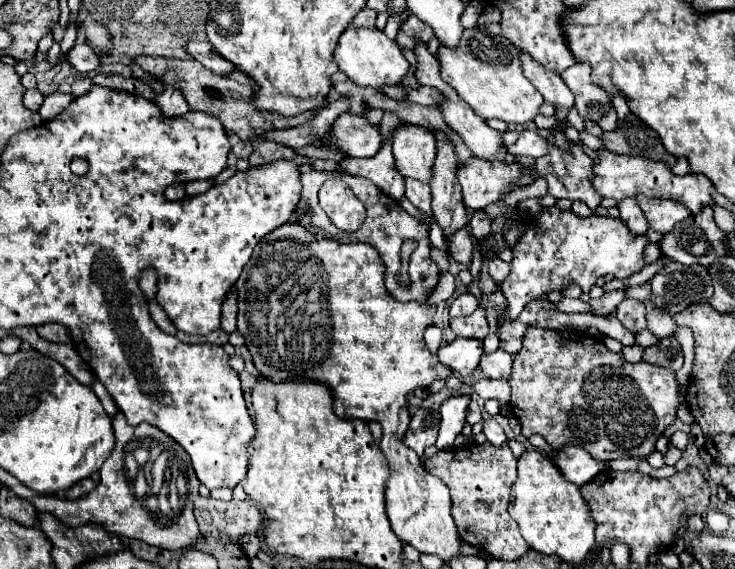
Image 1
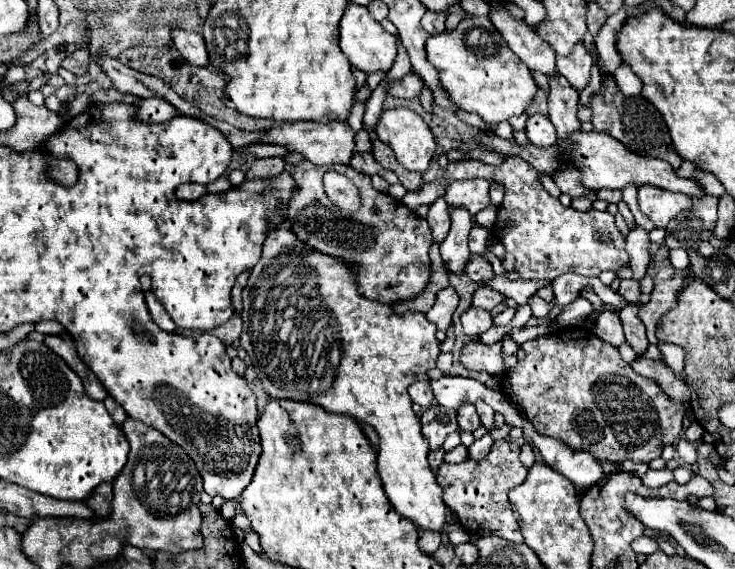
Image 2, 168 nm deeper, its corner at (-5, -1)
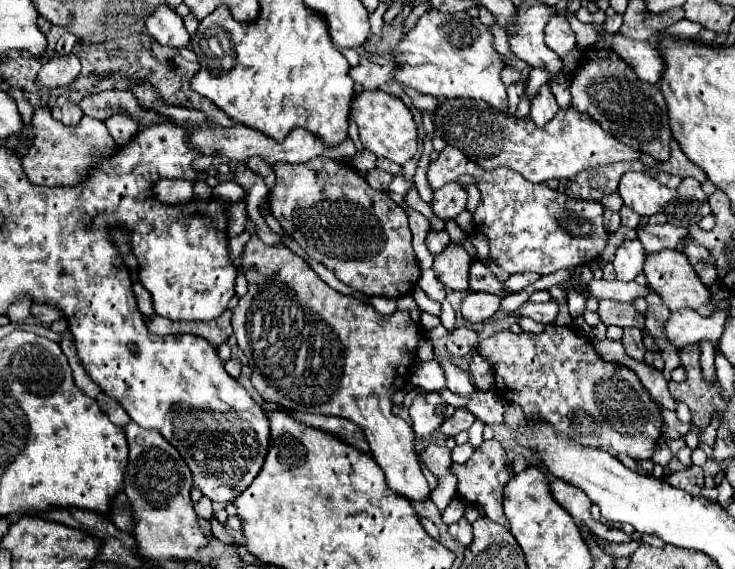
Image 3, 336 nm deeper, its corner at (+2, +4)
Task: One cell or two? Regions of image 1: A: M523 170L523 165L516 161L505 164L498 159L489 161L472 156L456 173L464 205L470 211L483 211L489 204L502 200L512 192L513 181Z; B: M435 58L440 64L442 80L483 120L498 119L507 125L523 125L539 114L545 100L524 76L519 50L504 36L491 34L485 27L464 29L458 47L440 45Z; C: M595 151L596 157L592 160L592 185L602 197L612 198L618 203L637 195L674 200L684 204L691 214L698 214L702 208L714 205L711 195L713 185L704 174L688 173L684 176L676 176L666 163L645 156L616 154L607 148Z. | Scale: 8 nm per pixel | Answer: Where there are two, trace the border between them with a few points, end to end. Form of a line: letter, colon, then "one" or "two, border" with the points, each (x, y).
A: one
B: one
C: one

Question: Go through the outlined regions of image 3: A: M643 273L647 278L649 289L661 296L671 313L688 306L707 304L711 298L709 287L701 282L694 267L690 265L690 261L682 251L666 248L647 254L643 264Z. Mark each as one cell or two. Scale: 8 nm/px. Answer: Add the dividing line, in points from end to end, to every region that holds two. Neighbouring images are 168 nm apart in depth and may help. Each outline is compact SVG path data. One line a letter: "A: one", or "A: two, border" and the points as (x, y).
A: one

